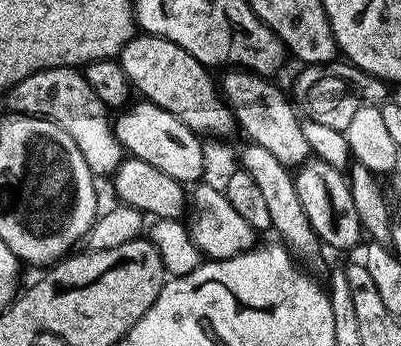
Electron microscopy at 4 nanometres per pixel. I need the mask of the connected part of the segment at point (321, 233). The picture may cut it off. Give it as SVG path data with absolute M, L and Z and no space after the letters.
M309 158L293 172L296 197L308 213L308 221L323 244L338 251L353 252L363 242L364 232L360 217L356 217L356 205L352 205L352 193L347 176L339 168L328 165L322 159Z

